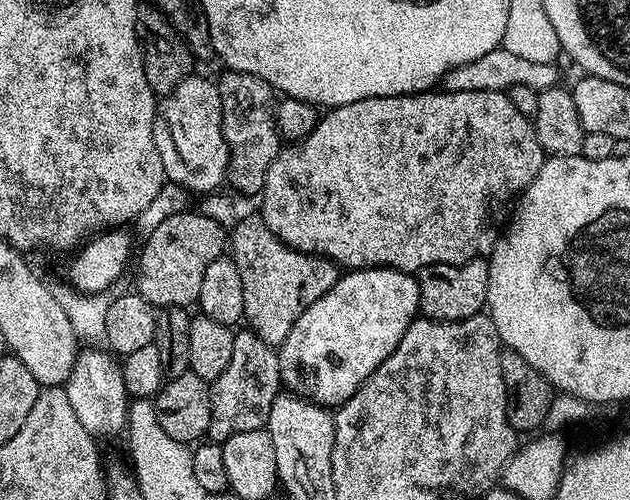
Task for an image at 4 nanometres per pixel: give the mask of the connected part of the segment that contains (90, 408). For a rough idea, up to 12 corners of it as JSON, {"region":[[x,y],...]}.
{"region":[[81,351],[65,383],[95,440],[126,429],[132,398],[119,359]]}

